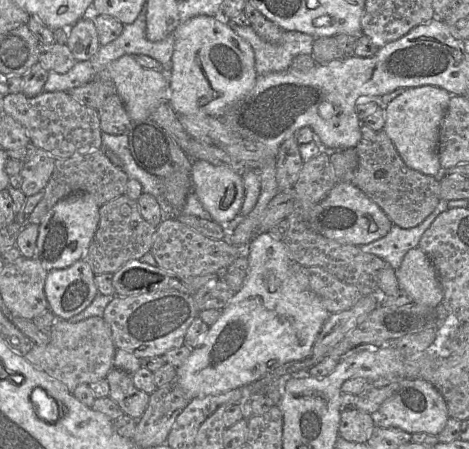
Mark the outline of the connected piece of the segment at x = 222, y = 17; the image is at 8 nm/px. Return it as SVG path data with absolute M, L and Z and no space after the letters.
M222 11L217 12L214 17L227 24L252 47L257 75L287 71L297 55L312 55L315 38L309 34L284 31L281 42L271 44L261 39L250 25L234 24Z

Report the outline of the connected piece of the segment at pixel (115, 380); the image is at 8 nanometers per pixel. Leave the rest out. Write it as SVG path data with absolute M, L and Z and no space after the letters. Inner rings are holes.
M113 368L105 379L110 388L108 397L125 415L138 421L147 408L149 394L137 389L132 381L132 375L121 369Z

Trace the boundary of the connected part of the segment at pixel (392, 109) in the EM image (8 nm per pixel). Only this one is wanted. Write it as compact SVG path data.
M436 86L408 88L385 107L384 132L404 163L424 175L440 177L438 156L440 126L452 95Z

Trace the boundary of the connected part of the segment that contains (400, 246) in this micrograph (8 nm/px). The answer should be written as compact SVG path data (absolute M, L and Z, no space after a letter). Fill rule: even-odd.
M440 199L433 212L414 228L404 229L393 224L386 236L360 246L361 250L380 257L390 264L395 271L398 270L405 254L410 249L418 247L424 232L439 214L448 210L447 202Z

